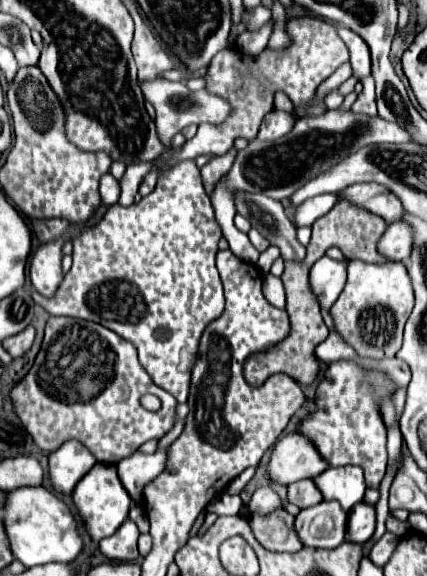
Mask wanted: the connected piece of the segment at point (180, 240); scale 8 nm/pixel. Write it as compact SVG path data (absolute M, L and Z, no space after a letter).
M183 160L183 162L175 164L175 168L169 168L167 172L161 172L155 190L151 194L147 194L145 198L141 198L141 202L131 204L127 208L123 208L119 204L109 206L107 212L105 212L105 216L101 218L101 222L97 226L83 230L83 234L73 240L73 266L65 274L63 284L59 284L59 292L55 292L53 298L41 298L41 304L43 304L43 308L51 316L71 316L71 318L81 318L81 320L93 320L93 322L103 324L105 328L117 332L121 338L133 342L135 348L137 348L137 352L139 352L139 364L151 376L153 384L157 384L165 392L169 392L179 404L181 402L187 402L191 368L193 368L195 358L197 358L199 338L201 338L205 326L211 320L215 320L223 312L223 308L225 308L225 296L223 296L221 278L219 278L219 272L215 268L215 254L219 250L217 244L219 244L221 236L223 234L219 232L219 224L215 224L215 212L211 208L211 198L203 190L203 182L201 182L201 176L199 176L199 168L197 168L195 160Z

